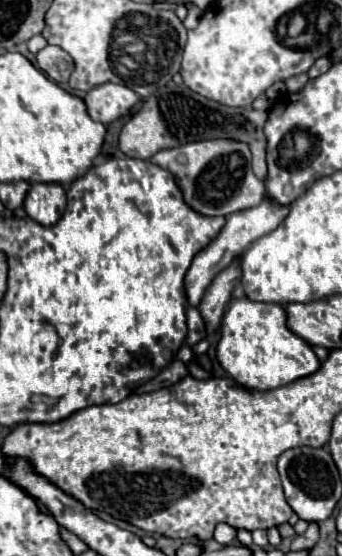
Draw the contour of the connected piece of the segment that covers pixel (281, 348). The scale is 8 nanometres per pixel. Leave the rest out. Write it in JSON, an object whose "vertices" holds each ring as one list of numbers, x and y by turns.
{"vertices":[[247,296,233,298,221,322,217,360,241,386,253,390,273,390,319,368,319,358,311,346,295,336,285,324,285,310,273,302,253,302]]}

